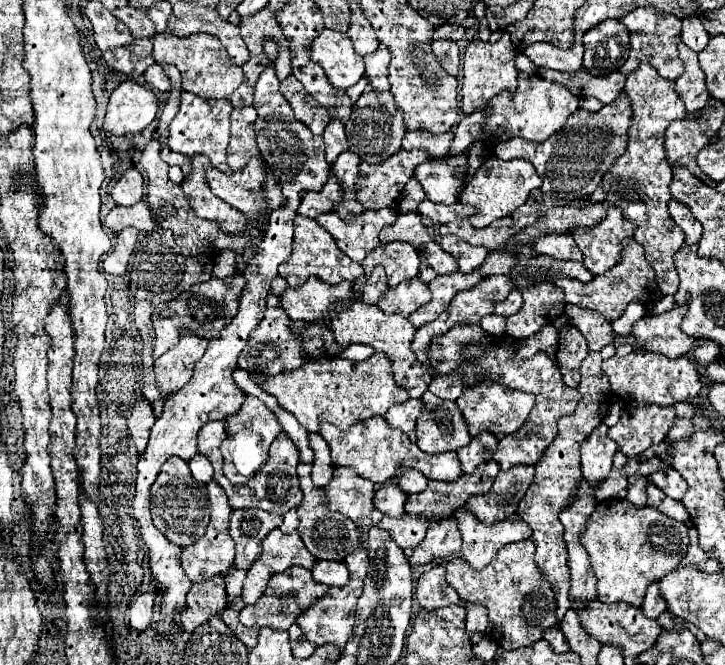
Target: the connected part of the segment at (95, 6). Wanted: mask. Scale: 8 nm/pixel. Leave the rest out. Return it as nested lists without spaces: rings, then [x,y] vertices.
[[[88,2],[86,16],[92,22],[94,40],[100,50],[126,46],[134,40],[130,30],[116,16],[112,16],[100,2]]]

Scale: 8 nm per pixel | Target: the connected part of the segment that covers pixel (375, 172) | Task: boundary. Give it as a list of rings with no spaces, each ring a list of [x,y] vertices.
[[[398,150],[398,154],[394,154],[382,164],[362,162],[358,178],[358,200],[364,208],[370,210],[392,206],[394,198],[400,194],[408,178],[414,174],[414,168],[426,160],[432,158]]]

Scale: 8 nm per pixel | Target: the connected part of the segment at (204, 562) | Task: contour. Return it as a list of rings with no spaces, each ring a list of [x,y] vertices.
[[[210,480],[206,484],[206,488],[208,488],[208,498],[210,498],[210,524],[202,538],[198,538],[194,544],[190,544],[182,550],[182,568],[186,570],[186,576],[192,582],[206,582],[206,580],[214,578],[216,574],[226,574],[226,570],[230,568],[230,564],[234,560],[234,540],[228,534],[228,520],[230,520],[232,508],[228,506],[226,494],[218,486],[218,482]]]

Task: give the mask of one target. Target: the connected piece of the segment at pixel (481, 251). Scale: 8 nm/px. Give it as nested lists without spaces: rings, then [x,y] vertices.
[[[444,236],[440,240],[440,246],[448,254],[454,256],[454,260],[458,262],[462,274],[470,274],[470,272],[478,270],[490,254],[490,250],[486,250],[484,246],[472,246],[472,244],[462,242],[460,238],[454,238],[454,236]]]

